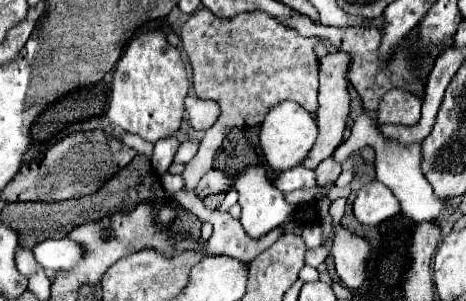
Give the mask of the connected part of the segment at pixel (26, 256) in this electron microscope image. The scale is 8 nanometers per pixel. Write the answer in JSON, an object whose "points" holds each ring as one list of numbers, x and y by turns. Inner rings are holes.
{"points":[[18,247,18,251,16,251,16,267,20,269,20,273,22,273,24,277,30,277,32,273,38,271,40,265,38,265,38,261,34,259,32,251]]}

